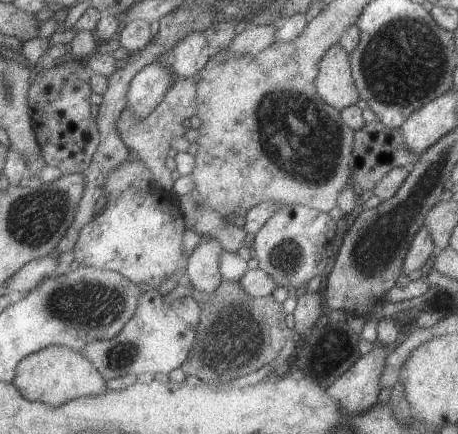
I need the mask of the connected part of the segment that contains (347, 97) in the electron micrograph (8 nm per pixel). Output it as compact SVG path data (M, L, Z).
M338 43L331 45L320 58L313 82L320 99L335 110L354 105L359 99L349 55Z

